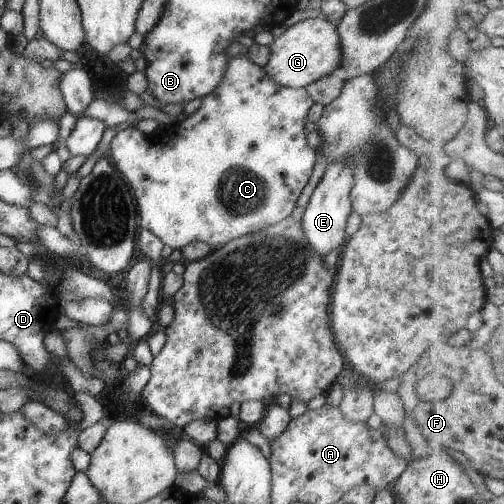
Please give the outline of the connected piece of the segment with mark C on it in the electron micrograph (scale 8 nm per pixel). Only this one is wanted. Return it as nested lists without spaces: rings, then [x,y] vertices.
[[[241,54],[237,58],[229,57],[226,60],[223,77],[220,78],[219,83],[211,90],[211,93],[202,98],[201,107],[191,116],[185,117],[179,124],[172,123],[167,126],[162,136],[145,135],[133,125],[115,134],[108,146],[107,156],[131,189],[140,215],[138,218],[139,229],[153,233],[163,246],[168,246],[172,250],[179,250],[191,242],[206,243],[212,248],[217,248],[219,244],[225,245],[241,236],[264,230],[284,220],[291,214],[299,194],[311,177],[312,167],[316,162],[317,152],[309,148],[305,132],[303,132],[306,113],[313,104],[314,101],[307,95],[304,87],[291,89],[274,84],[269,78],[266,78],[261,67],[252,64],[247,57]]]

